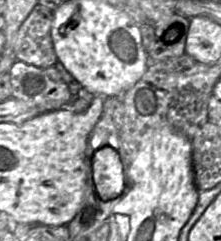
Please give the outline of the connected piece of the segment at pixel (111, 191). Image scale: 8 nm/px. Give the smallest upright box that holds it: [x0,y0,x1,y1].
[92,147,124,200]

